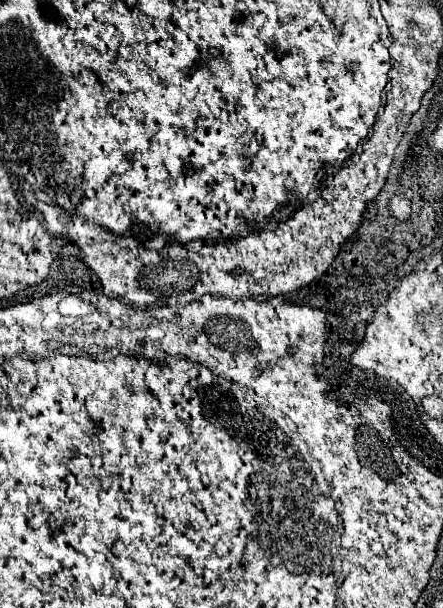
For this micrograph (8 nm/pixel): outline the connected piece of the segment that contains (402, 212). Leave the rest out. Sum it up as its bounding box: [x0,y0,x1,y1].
[389,195,411,221]

